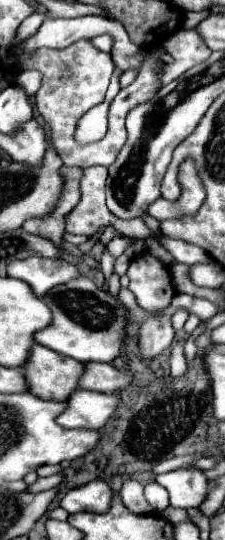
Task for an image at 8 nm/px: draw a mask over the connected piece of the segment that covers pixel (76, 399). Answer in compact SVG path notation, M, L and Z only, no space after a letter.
M76 389L66 401L66 411L58 415L56 423L64 429L100 429L114 413L116 403L116 395Z

